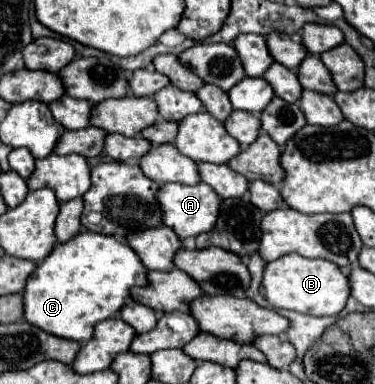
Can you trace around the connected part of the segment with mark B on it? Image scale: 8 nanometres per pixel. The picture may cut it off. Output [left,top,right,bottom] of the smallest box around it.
[264,255,350,315]

